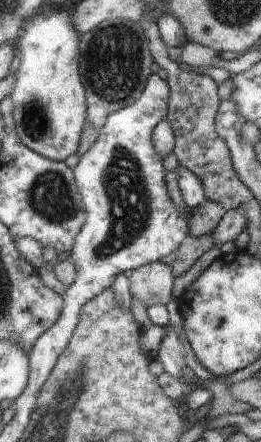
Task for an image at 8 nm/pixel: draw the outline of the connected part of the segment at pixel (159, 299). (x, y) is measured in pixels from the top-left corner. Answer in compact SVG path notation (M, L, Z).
M160 261L142 266L133 271L130 281L131 296L155 315L172 302L176 277L168 263Z

